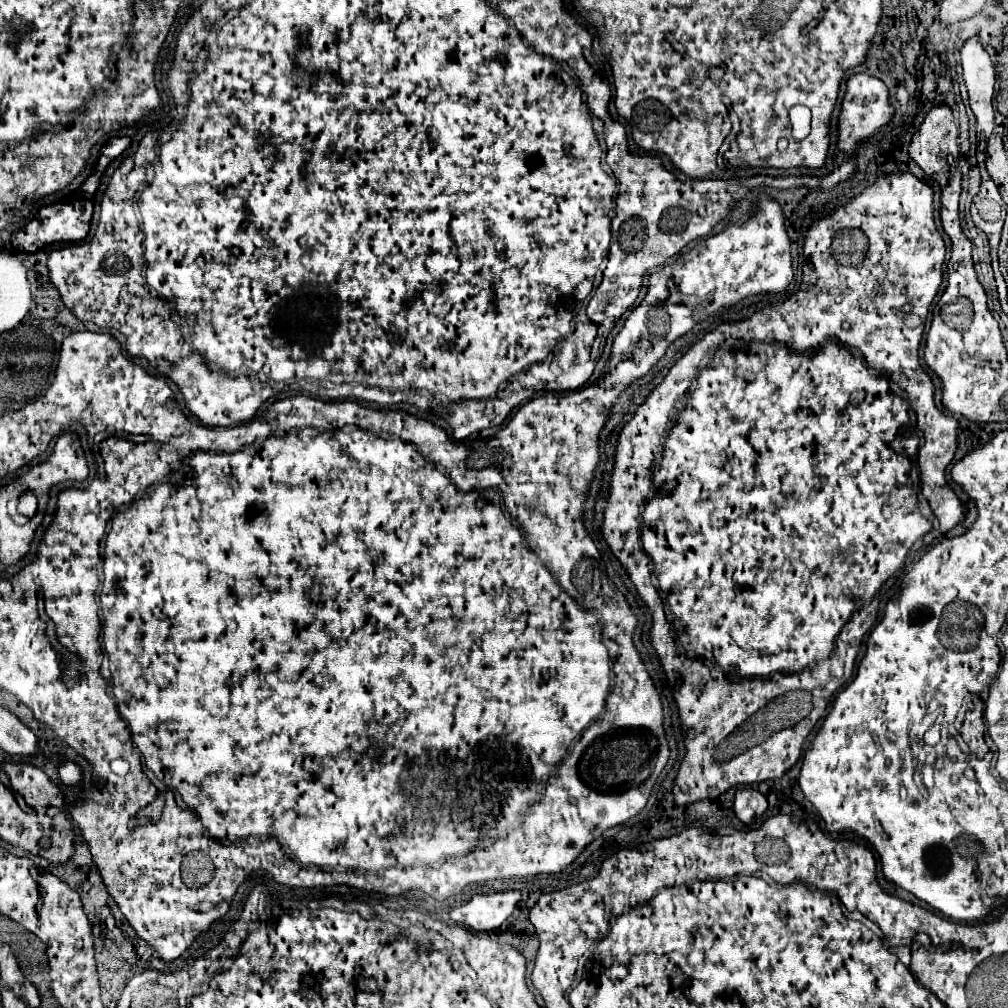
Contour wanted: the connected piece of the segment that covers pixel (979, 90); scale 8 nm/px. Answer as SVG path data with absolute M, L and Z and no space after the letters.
M972 38L960 50L962 56L962 76L970 94L970 108L976 116L980 132L980 152L986 150L988 136L994 130L994 70L992 60L980 46L978 38Z

